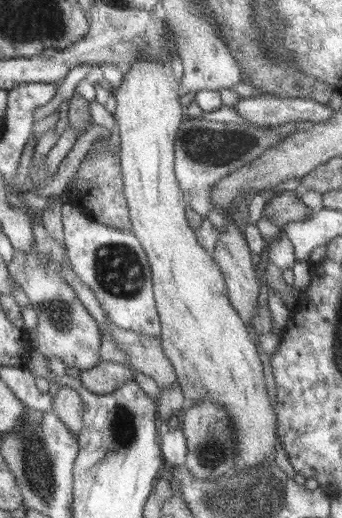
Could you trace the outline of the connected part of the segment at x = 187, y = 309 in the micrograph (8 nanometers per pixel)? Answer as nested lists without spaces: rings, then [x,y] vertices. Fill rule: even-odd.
[[[139,59],[126,70],[118,85],[117,94],[114,95],[114,118],[119,126],[121,140],[119,154],[122,177],[125,179],[126,201],[129,203],[128,210],[133,223],[131,232],[141,240],[142,247],[149,256],[154,298],[157,300],[157,310],[162,322],[162,333],[159,336],[162,340],[161,346],[174,366],[179,387],[185,395],[185,407],[191,407],[203,400],[214,400],[218,402],[218,406],[225,407],[226,414],[232,420],[234,434],[238,435],[236,469],[239,463],[242,468],[254,468],[267,461],[275,450],[275,412],[267,394],[263,362],[257,346],[253,344],[253,338],[245,328],[245,320],[230,303],[229,288],[221,268],[206,248],[203,248],[196,230],[190,226],[186,217],[189,203],[174,170],[174,149],[177,148],[175,134],[183,120],[183,110],[179,104],[180,82],[173,74],[169,80],[168,68],[169,64],[155,62],[153,59]]]

